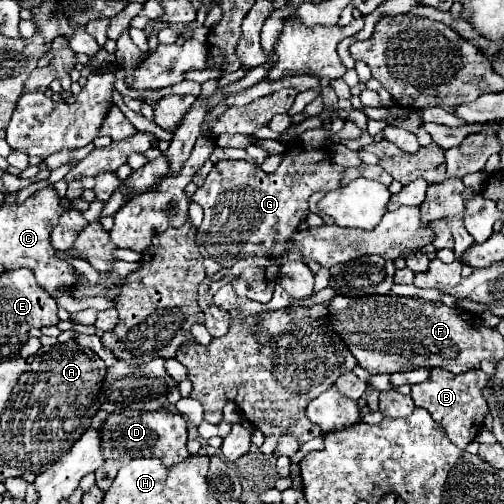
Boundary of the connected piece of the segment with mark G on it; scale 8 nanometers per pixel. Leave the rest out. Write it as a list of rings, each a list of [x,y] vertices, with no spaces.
[[[288,149],[284,155],[284,161],[274,173],[264,173],[260,167],[254,167],[246,161],[220,161],[212,167],[208,173],[202,189],[198,189],[192,197],[192,201],[200,203],[204,209],[204,221],[198,227],[196,235],[196,245],[200,249],[200,255],[204,257],[204,267],[206,275],[214,275],[220,269],[226,269],[234,265],[238,259],[246,257],[266,257],[266,255],[278,255],[284,247],[286,241],[298,231],[298,225],[302,223],[302,217],[306,221],[308,215],[308,197],[316,191],[330,191],[340,187],[344,167],[336,165],[328,151],[316,149],[316,151],[306,151],[306,149]]]

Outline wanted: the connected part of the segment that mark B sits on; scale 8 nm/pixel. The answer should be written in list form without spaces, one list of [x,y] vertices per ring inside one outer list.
[[[436,367],[434,371],[430,371],[430,377],[424,383],[412,385],[412,399],[416,407],[424,407],[432,415],[432,419],[436,419],[436,423],[444,427],[444,431],[456,447],[464,449],[484,427],[488,403],[482,395],[482,389],[486,387],[486,383],[488,375],[480,369],[470,369],[462,375],[454,375],[446,369]]]

